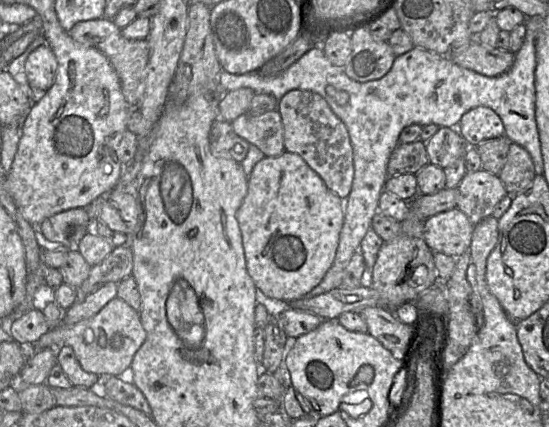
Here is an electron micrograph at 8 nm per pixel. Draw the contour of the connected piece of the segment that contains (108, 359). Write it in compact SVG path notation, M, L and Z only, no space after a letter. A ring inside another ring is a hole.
M46 296L41 301L41 305L42 312L51 328L33 346L29 346L30 352L44 348L59 349L63 346L70 346L74 350L82 369L86 372L94 373L101 377L129 378L134 355L146 339L146 332L142 326L138 311L124 300L115 297L95 316L73 325L66 325L61 323L65 310L50 296Z

